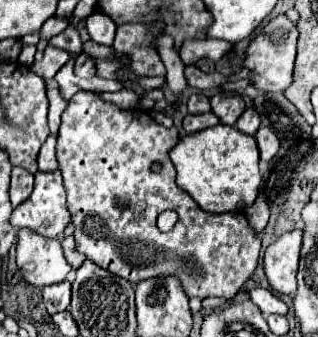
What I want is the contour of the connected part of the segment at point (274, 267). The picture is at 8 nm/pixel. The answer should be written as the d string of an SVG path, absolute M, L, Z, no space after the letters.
M301 230L285 232L279 236L263 254L263 270L277 294L295 294L297 282L297 264L299 264L299 250L301 250Z

